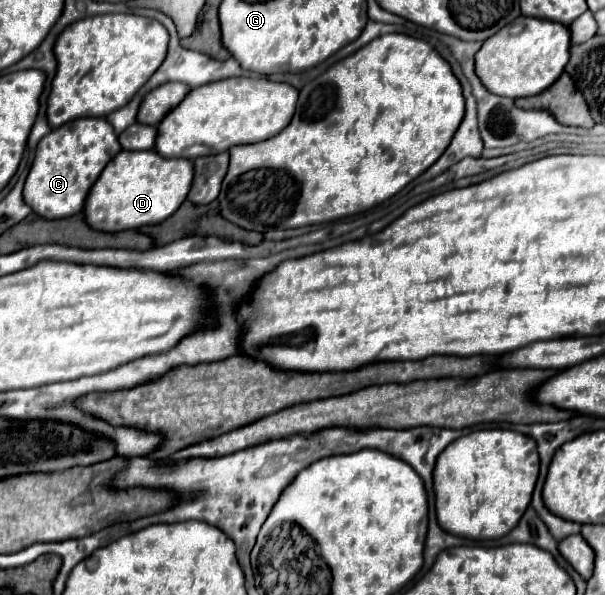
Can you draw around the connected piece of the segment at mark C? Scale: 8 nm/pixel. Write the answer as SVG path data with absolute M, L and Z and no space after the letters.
M79 118L67 126L51 130L37 146L37 154L23 188L25 202L35 214L47 220L69 218L83 212L91 186L119 150L121 144L117 134L105 118Z

